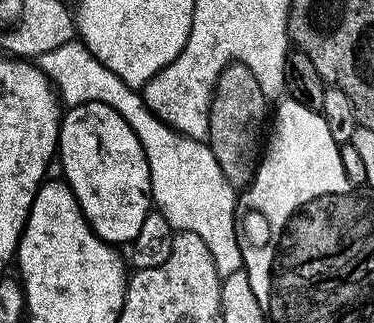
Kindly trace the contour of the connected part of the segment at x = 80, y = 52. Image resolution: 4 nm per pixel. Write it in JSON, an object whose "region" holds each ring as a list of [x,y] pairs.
{"region":[[[80,42],[63,43],[39,55],[37,67],[68,106],[103,104],[128,124],[144,153],[149,171],[150,198],[170,228],[178,232],[194,232],[204,239],[209,237],[208,233],[230,234],[234,230],[235,193],[233,195],[230,184],[202,140],[174,130],[151,114],[142,96],[98,62]]]}

